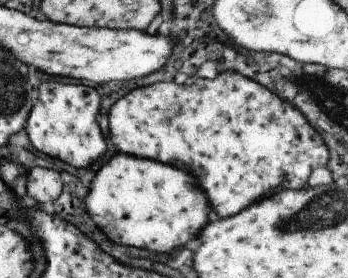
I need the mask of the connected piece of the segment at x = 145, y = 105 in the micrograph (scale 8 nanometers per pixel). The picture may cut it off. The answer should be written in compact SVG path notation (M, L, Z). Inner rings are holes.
M232 70L209 79L189 77L183 85L170 79L137 86L111 105L108 130L111 143L119 152L187 169L197 179L217 217L235 215L243 207L271 197L278 189L303 189L313 169L327 167L329 163L323 139L297 107L281 101L266 87Z

